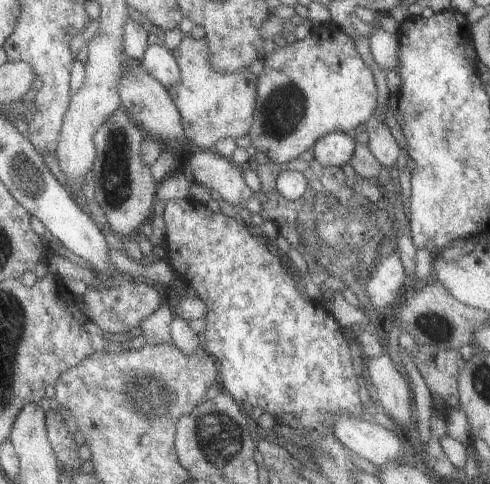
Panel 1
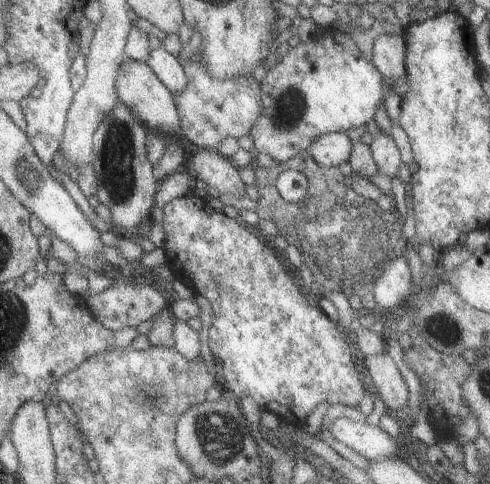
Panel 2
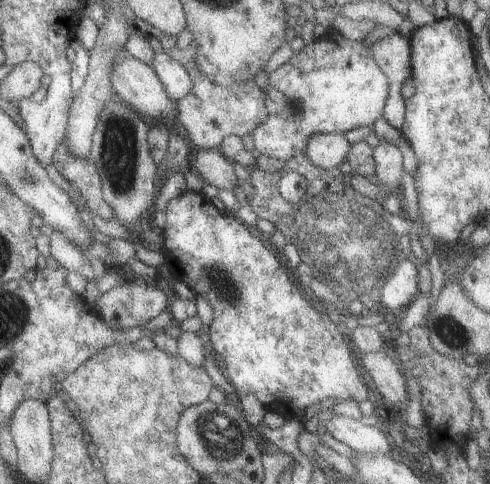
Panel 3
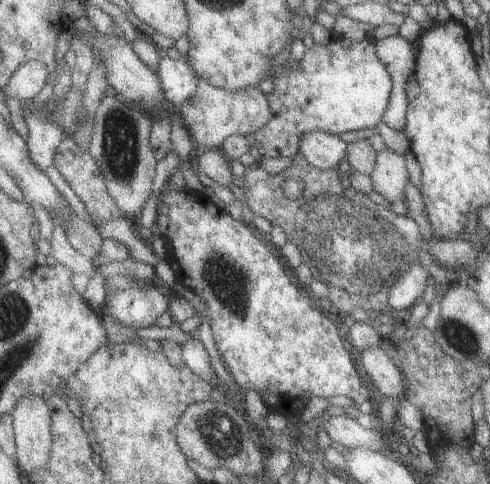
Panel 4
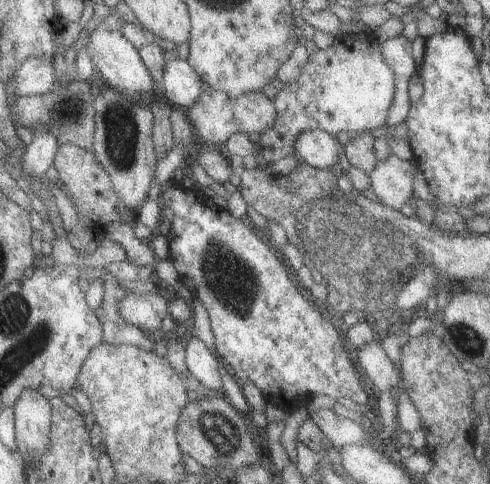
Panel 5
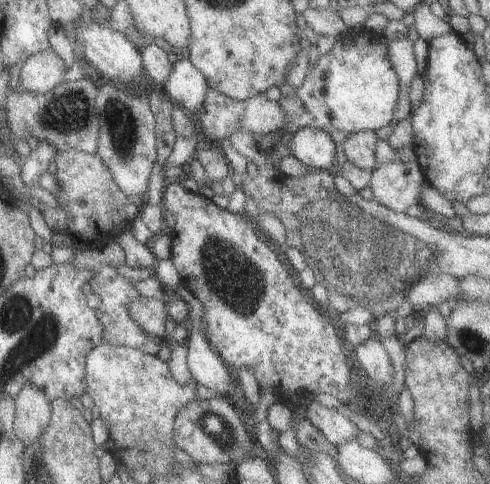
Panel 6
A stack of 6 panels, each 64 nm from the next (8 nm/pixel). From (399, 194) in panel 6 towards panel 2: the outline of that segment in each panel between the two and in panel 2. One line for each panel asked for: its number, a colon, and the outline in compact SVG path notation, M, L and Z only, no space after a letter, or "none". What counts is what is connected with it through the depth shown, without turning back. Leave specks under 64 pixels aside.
2: M373 120L365 124L365 132L373 138L369 144L369 152L377 164L377 174L385 174L393 178L399 170L401 160L399 160L399 150L391 140L391 134L381 132Z
3: M379 138L379 144L373 148L373 160L375 160L375 178L383 184L381 192L387 190L387 196L395 196L395 188L401 186L399 180L403 174L397 144Z
4: M385 146L381 152L377 152L375 166L369 176L375 192L381 194L387 200L387 204L391 204L393 200L405 200L403 186L409 180L409 176L405 172L403 154L397 154Z
5: M385 150L383 160L371 170L371 190L389 208L399 210L403 204L411 204L411 174L413 166L409 160L399 160L395 154Z

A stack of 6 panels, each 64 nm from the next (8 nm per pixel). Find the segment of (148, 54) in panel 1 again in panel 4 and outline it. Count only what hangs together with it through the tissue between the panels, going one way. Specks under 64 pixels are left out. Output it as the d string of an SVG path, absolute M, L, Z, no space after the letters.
M163 52L159 56L155 74L159 76L159 84L161 84L161 90L165 94L165 102L169 102L171 110L177 110L197 90L195 72L191 70L191 66L183 58L171 60Z

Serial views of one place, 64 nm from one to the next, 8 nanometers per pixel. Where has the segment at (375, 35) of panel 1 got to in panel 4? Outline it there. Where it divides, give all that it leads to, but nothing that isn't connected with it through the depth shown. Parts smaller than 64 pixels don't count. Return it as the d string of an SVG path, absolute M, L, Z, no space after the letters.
M395 34L383 40L373 40L373 44L377 60L391 76L391 96L381 120L393 130L403 130L405 112L409 106L409 100L405 98L405 84L413 78L413 68L415 68L411 42Z

